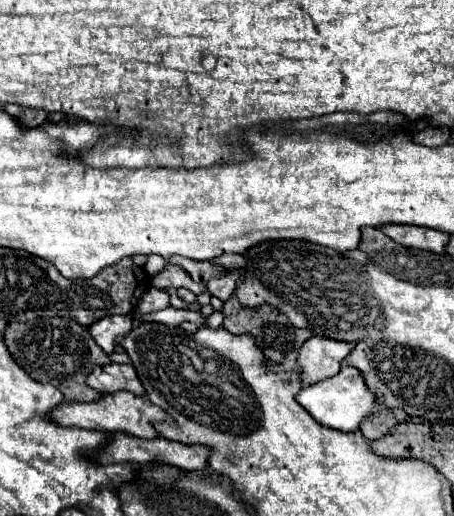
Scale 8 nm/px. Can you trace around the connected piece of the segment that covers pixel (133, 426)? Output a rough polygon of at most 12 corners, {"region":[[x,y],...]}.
{"region":[[129,391],[67,403],[51,413],[65,427],[159,437],[173,423]]}

